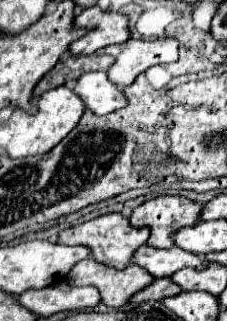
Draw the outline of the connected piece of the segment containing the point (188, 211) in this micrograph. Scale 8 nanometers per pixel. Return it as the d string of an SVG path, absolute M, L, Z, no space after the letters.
M158 196L138 206L130 222L132 226L148 226L148 244L154 248L172 248L172 234L200 220L202 206L184 196Z

